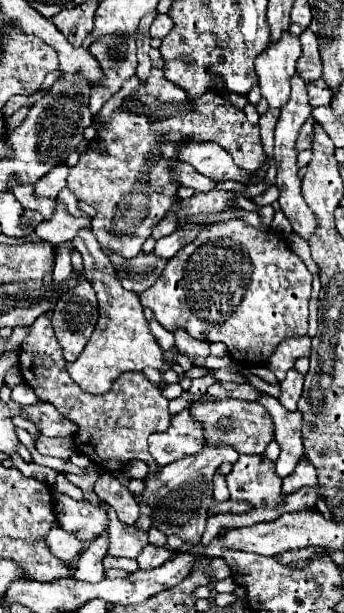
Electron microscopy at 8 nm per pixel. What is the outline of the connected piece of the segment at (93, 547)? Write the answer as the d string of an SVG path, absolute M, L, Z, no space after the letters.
M105 528L79 556L75 564L73 576L83 582L99 582L105 576L105 570L101 566L103 556L109 550L109 530Z

